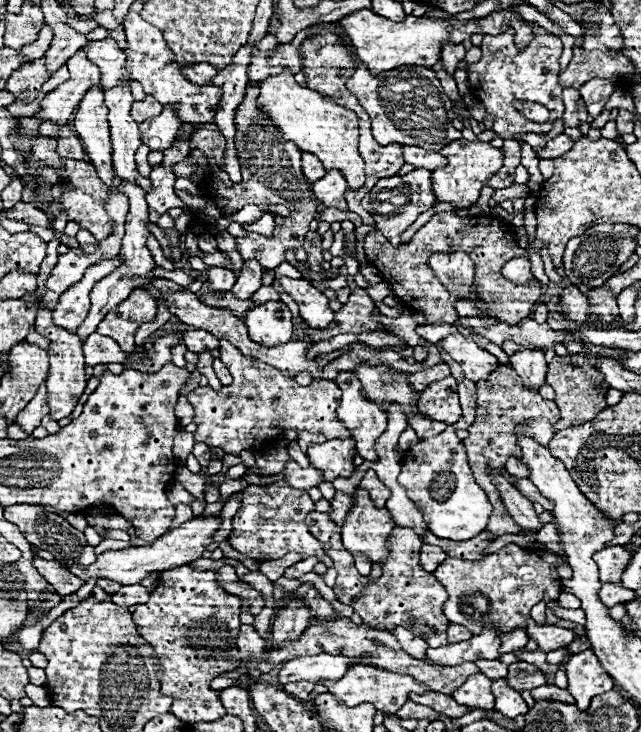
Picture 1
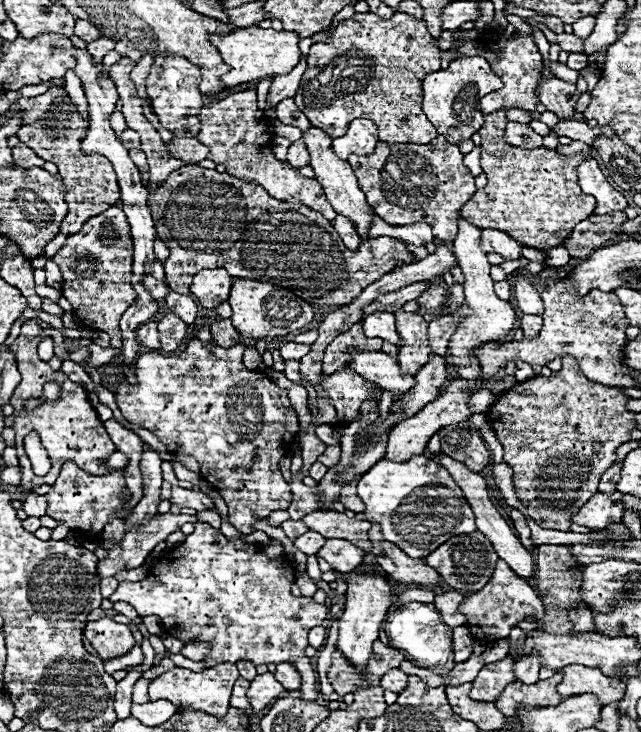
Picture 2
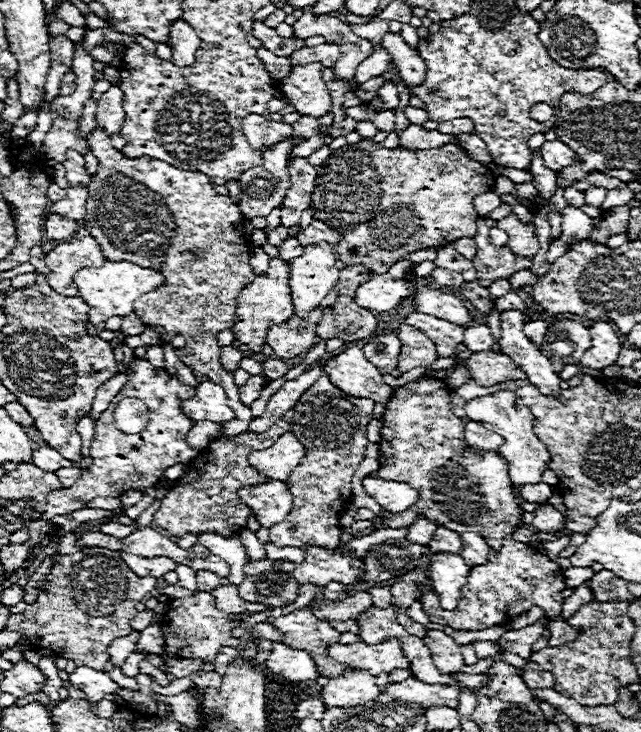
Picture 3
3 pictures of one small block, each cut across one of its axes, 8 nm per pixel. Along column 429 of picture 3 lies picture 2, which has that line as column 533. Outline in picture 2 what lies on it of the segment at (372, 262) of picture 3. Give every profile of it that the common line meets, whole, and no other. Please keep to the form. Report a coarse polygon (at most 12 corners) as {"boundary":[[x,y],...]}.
{"boundary":[[484,114],[488,184],[460,210],[548,252],[594,216],[576,164],[590,156],[504,140]]}

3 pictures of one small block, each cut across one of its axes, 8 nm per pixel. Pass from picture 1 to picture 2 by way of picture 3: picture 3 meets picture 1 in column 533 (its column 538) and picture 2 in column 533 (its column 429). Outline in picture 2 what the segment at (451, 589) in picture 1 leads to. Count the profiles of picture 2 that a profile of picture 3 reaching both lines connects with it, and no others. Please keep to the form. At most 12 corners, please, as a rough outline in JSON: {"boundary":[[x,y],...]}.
{"boundary":[[504,560],[460,612],[474,638],[500,640],[542,600]]}

